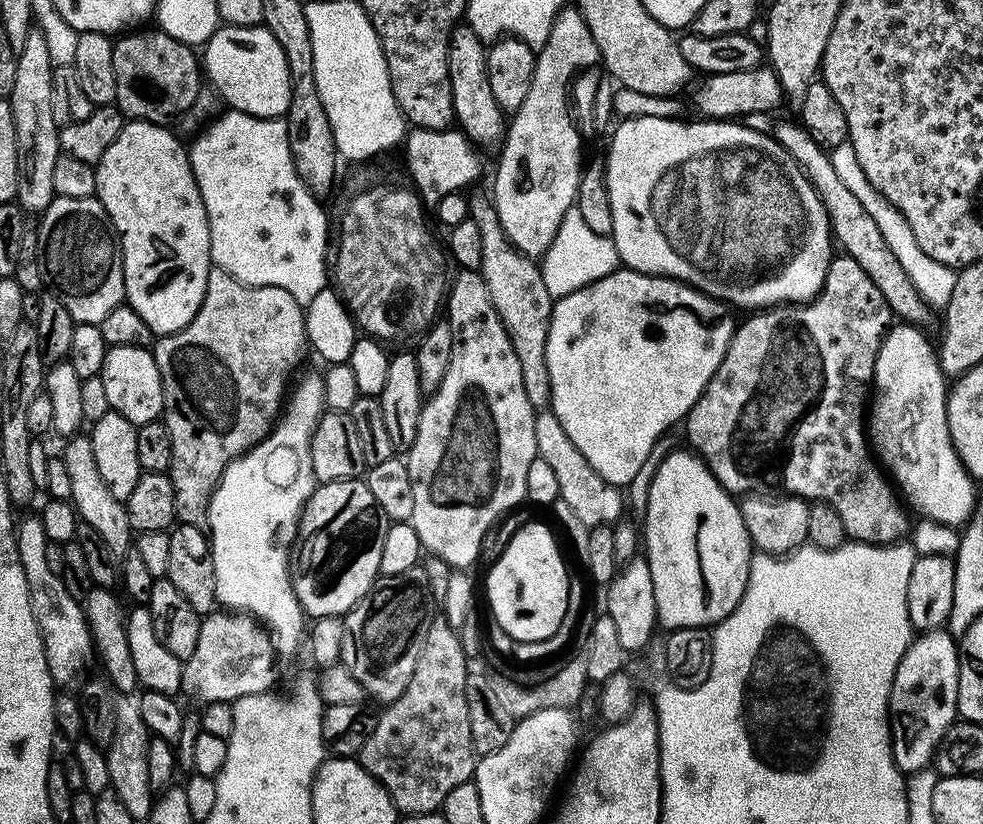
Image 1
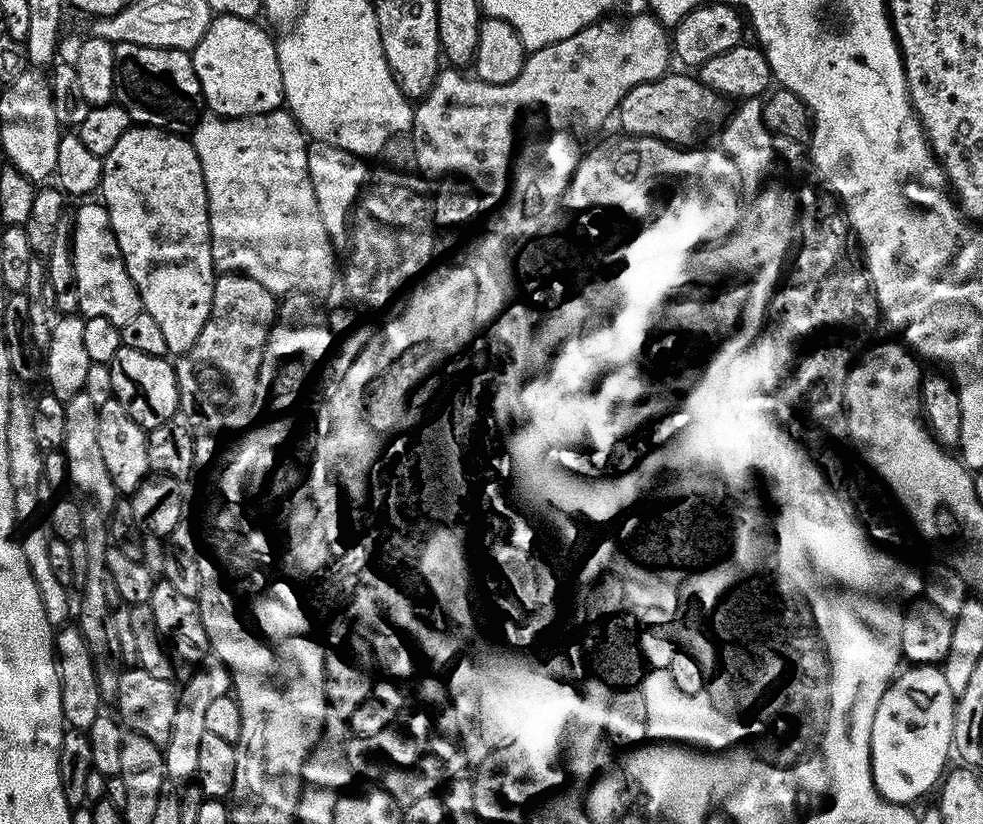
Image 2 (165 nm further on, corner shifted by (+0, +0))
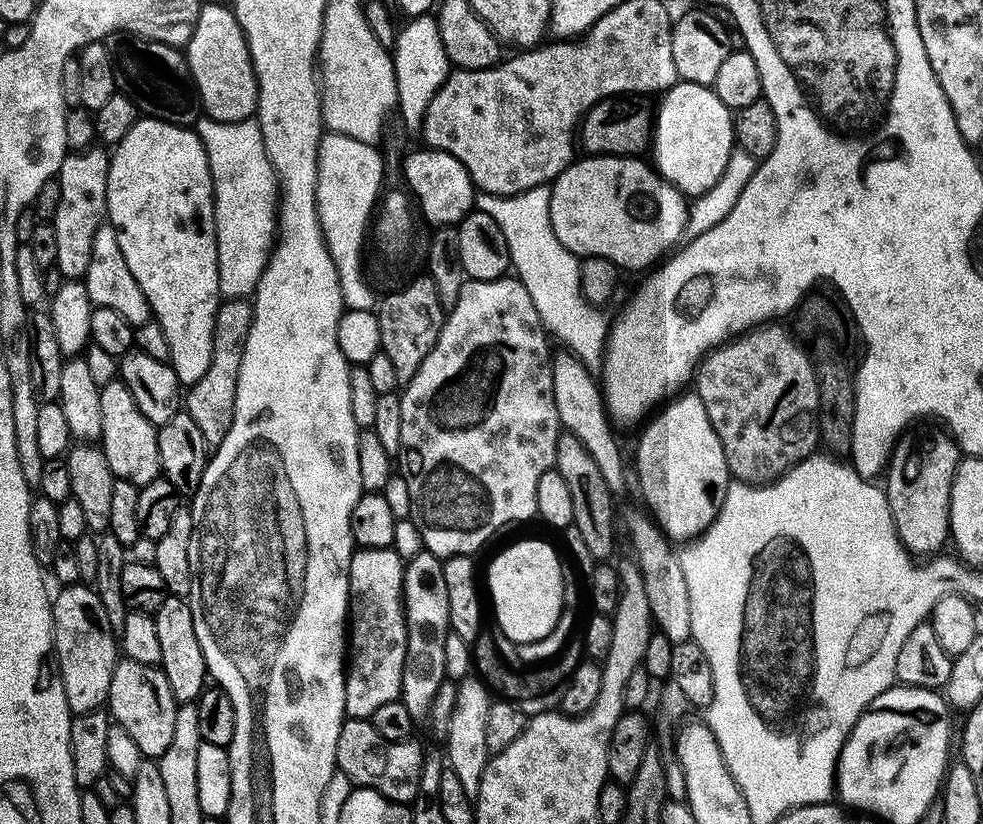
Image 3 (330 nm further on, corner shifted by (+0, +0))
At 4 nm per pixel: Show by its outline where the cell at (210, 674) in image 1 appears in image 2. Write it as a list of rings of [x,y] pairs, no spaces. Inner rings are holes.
[[[204,662],[193,671],[189,680],[183,681],[176,698],[174,723],[170,729],[170,742],[163,745],[164,770],[169,781],[188,782],[198,770],[198,749],[202,746],[202,734],[206,734],[206,709],[217,698],[229,695],[232,678],[227,668],[219,662]]]

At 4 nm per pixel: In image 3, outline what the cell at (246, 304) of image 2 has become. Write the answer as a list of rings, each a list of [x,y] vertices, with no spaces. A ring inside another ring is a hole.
[[[247,299],[224,300],[221,303],[214,322],[214,354],[210,358],[210,370],[206,370],[206,374],[202,374],[202,378],[198,378],[198,382],[186,392],[186,410],[190,418],[194,418],[198,430],[202,430],[202,438],[212,450],[220,445],[222,438],[226,438],[232,425],[238,370],[251,325],[252,305]]]

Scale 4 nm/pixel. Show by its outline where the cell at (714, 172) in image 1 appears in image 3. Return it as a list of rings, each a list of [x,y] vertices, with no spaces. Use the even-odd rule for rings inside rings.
[[[588,156],[583,159],[577,159],[575,162],[569,164],[566,171],[554,181],[550,188],[548,198],[550,222],[554,226],[554,234],[558,234],[558,242],[562,242],[562,246],[566,246],[571,252],[575,252],[581,258],[585,256],[601,256],[610,262],[614,262],[616,267],[621,270],[627,270],[627,268],[644,268],[647,264],[652,263],[652,265],[655,265],[673,247],[671,244],[683,234],[684,228],[686,229],[686,225],[688,224],[689,201],[686,199],[684,193],[679,192],[670,182],[663,180],[651,163],[645,162],[643,164],[643,159],[630,156]]]

